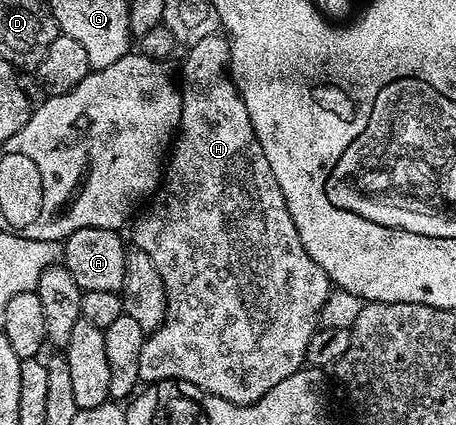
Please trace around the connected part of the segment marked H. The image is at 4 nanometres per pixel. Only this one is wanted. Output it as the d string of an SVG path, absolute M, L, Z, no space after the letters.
M217 33L203 38L198 44L187 48L188 56L184 59L178 86L182 97L182 117L180 130L170 147L162 178L147 204L148 212L137 218L135 246L142 248L154 261L158 273L164 282L168 294L168 316L157 331L151 332L142 345L142 361L138 365L140 383L147 385L163 379L181 379L190 381L190 385L198 385L211 395L217 395L231 403L257 403L278 381L286 381L294 372L305 366L307 345L318 328L320 310L326 305L330 294L328 274L306 253L302 241L298 237L298 229L294 225L294 217L290 217L290 209L282 197L282 189L278 189L278 181L274 181L274 172L270 169L270 161L266 161L266 153L262 153L262 145L254 133L254 125L250 121L250 113L246 113L246 105L238 93L230 74L230 45L223 34Z

